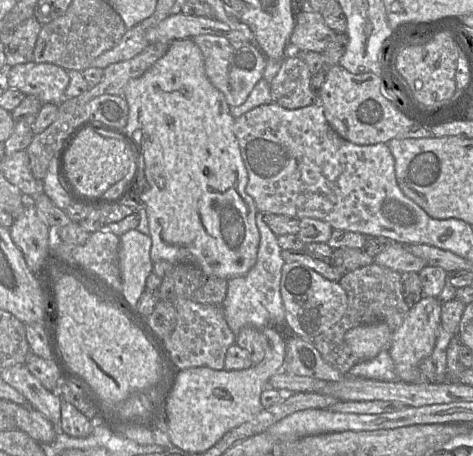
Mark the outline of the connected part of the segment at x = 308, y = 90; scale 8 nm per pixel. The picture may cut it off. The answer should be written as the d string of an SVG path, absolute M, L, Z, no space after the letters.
M292 51L283 61L277 75L270 82L272 102L286 108L297 109L313 104L317 101L317 93L311 88L312 74L307 64Z

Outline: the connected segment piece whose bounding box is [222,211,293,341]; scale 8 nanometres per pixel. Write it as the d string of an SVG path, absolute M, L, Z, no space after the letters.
M258 211L255 216L256 225L260 234L260 242L257 252L257 259L254 266L245 275L227 280L227 292L222 303L222 309L225 320L235 335L235 341L236 335L245 326L251 326L258 330L264 329L266 327L274 327L277 328L277 330L279 330L285 338L286 333L293 335L289 328L285 325L285 309L280 292L281 271L283 264L285 263L281 255L282 249L280 248L277 241L278 236L276 236L269 228L269 226L264 222L263 214L264 213Z

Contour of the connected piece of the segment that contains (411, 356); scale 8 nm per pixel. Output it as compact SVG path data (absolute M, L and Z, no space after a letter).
M423 296L419 302L410 307L401 326L392 333L391 342L388 346L399 380L407 383L424 381L419 370L419 363L433 352L440 325L441 305L437 298Z

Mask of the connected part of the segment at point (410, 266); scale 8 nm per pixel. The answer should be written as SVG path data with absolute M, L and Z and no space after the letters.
M392 242L390 246L374 257L374 262L399 273L416 272L427 266L426 262L412 254L407 245Z

